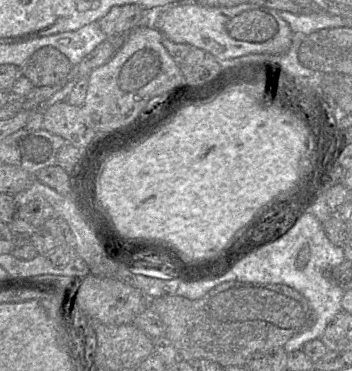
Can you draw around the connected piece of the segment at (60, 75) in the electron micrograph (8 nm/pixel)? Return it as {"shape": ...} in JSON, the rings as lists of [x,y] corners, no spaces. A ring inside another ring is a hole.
{"shape":[[[43,47],[23,64],[21,75],[28,78],[34,87],[46,87],[59,82],[67,83],[72,64],[67,57],[53,47]]]}

